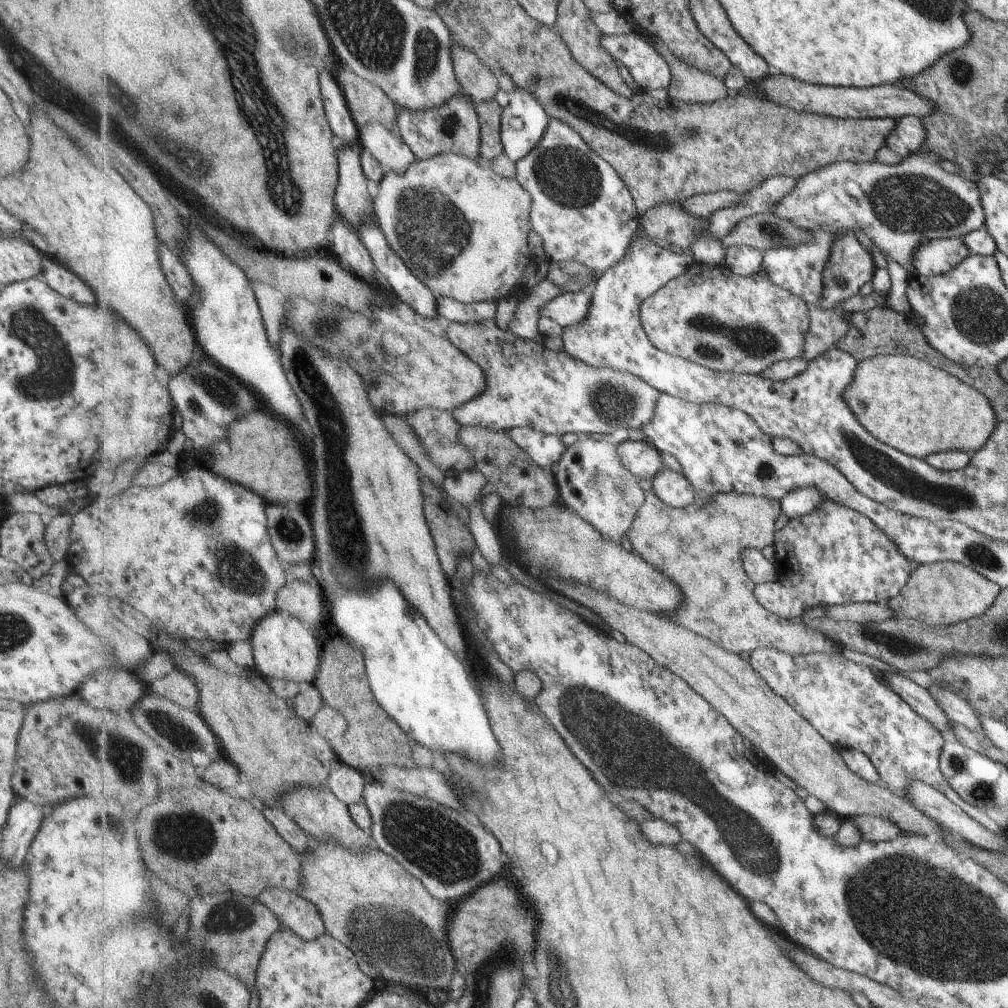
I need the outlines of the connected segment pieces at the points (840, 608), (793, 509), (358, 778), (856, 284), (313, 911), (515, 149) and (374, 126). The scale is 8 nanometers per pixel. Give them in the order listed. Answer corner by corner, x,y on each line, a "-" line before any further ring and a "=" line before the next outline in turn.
865,602
833,605
826,608
826,616
835,622
870,623
881,622
895,614
885,603
=
801,487
787,493
781,500
782,511
788,519
814,513
828,499
815,487
=
339,762
330,772
328,787
347,806
363,802
368,778
352,766
=
840,229
838,241
834,242
833,252
830,254
829,262
823,274
822,300
815,301
812,306
818,309
835,309
839,308
839,303
845,298
853,296
858,292
862,284
869,283
874,276
874,264
869,251
865,251
857,243
851,229
=
272,888
259,897
277,915
282,928
295,931
303,940
312,941
327,933
322,912
300,891
=
515,88
509,106
502,114
502,141
505,154
516,164
525,158
545,136
550,120
550,114
547,114
541,100
537,99
534,93
=
369,123
361,128
360,148
371,156
387,172
403,174
419,160
411,147
402,139
399,130
390,131
381,123

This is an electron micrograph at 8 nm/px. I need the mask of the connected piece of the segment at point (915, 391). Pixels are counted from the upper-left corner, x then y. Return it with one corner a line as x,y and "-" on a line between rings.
906,354
879,355
860,360
855,368
853,384
845,392
845,402
859,424
879,442
924,460
929,454
945,450
963,450
972,454
986,444
997,426
997,416
985,395
959,378

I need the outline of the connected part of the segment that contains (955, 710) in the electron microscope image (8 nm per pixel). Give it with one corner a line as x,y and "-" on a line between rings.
932,684
927,690
948,719
961,724
967,730
976,730
985,734
981,719
967,701
957,696
953,691
947,690
945,686

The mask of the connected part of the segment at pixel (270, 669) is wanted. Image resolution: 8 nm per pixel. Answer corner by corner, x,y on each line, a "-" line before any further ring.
275,610
257,622
250,642
253,647
254,670
265,682
273,679
294,683
315,684
317,672
322,665
321,648
313,634
305,630
305,624
298,618

